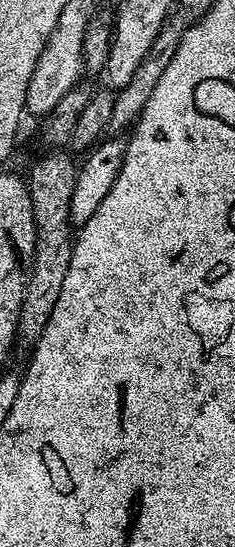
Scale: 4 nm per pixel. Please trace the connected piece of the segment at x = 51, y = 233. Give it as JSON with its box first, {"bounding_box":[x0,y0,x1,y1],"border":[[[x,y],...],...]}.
{"bounding_box":[18,148,76,344],"border":[[[55,148],[44,158],[39,158],[31,166],[31,199],[33,200],[33,220],[35,221],[35,253],[29,259],[29,273],[23,287],[23,303],[19,313],[18,341],[34,344],[49,316],[57,296],[61,296],[61,284],[65,284],[65,275],[69,273],[69,260],[73,245],[73,227],[69,216],[69,203],[73,200],[75,187],[76,159],[63,154],[62,149]]]}

